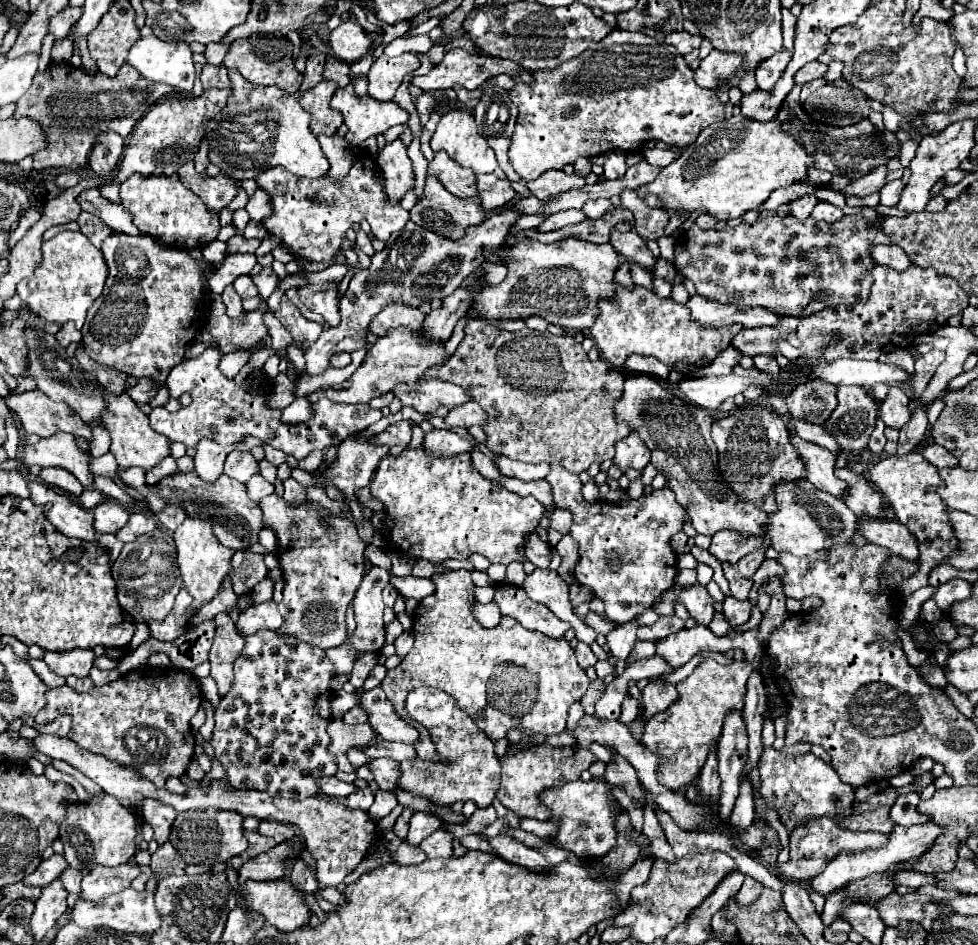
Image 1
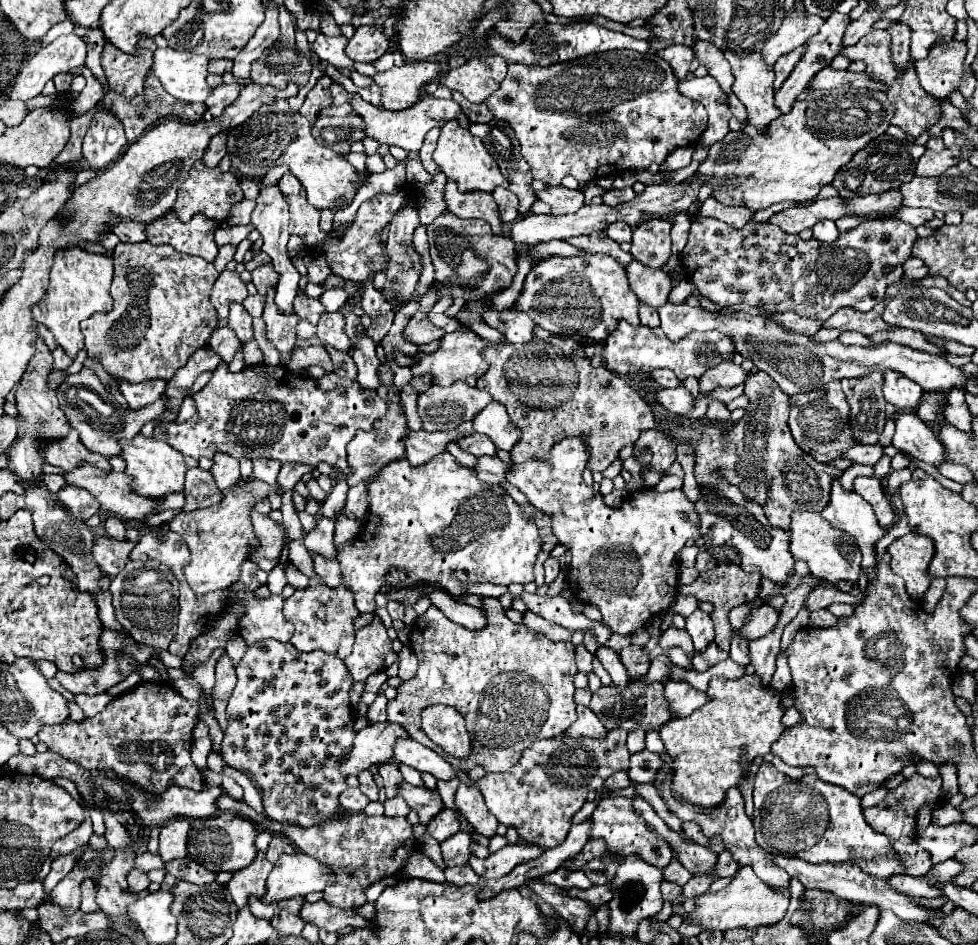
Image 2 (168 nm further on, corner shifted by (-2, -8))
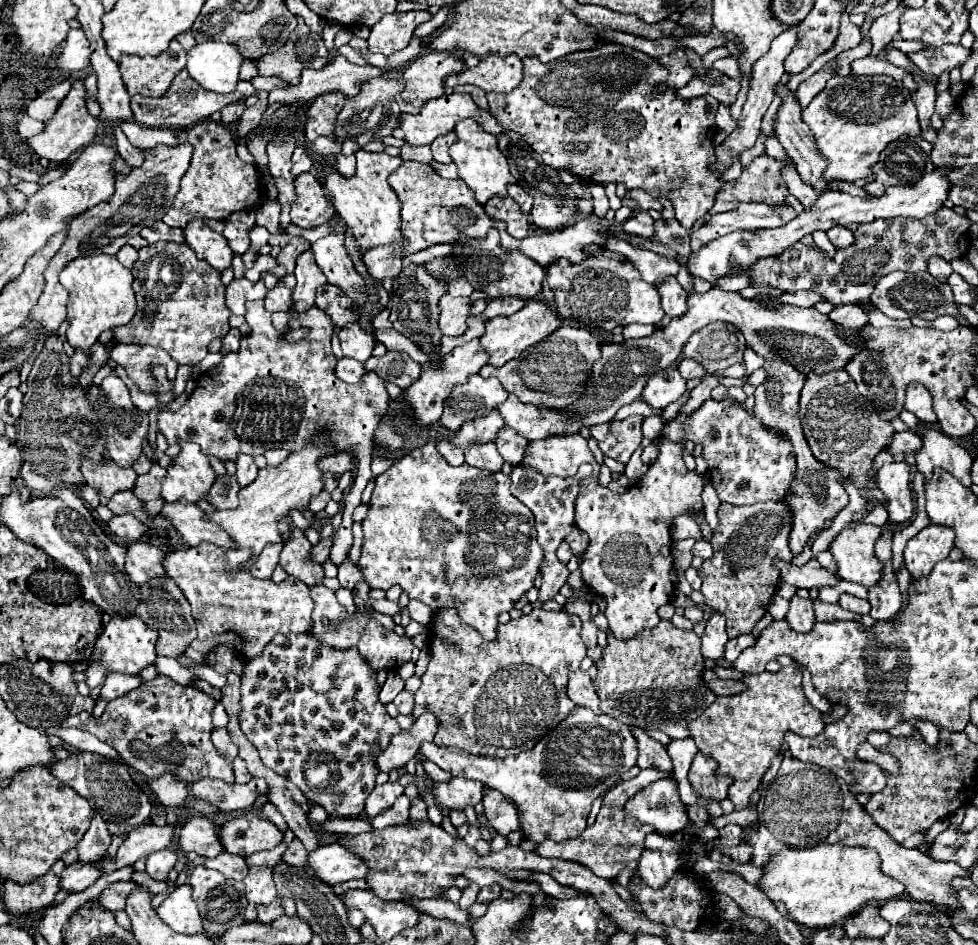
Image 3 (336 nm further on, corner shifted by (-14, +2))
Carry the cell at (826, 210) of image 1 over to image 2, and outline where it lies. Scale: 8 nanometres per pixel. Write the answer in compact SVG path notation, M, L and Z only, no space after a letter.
M820 220L820 224L816 224L814 228L812 228L812 236L816 238L816 240L820 240L820 242L832 242L832 240L838 240L838 228L836 228L836 224L832 222L832 220Z

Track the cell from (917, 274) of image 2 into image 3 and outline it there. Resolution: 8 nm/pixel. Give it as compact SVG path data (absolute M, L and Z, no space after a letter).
M930 258L928 260L928 272L938 278L940 282L946 282L948 276L952 274L952 266L950 262L944 262L944 258Z

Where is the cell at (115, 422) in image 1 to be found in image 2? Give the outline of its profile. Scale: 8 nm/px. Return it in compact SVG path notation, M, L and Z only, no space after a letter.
M136 434L132 440L124 440L122 446L122 458L126 460L126 474L134 478L132 488L148 498L164 498L166 494L182 492L184 490L184 474L186 474L186 462L180 452L176 452L166 442L144 438L142 434Z

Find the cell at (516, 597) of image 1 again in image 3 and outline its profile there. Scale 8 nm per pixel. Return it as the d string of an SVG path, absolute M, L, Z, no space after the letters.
M566 602L564 604L564 610L568 614L576 614L580 620L590 620L590 602Z

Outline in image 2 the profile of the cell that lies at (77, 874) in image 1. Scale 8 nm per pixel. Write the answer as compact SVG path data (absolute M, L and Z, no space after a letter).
M86 880L82 884L82 904L80 904L82 912L96 912L98 904L96 904L96 888L92 880Z

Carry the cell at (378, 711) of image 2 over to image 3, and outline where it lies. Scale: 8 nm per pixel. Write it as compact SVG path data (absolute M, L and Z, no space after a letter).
M402 690L402 692L394 698L394 706L398 708L400 714L412 714L412 708L414 708L414 696L412 696L412 692Z

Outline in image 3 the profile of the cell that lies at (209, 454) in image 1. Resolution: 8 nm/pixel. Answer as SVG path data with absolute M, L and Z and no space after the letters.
M240 454L236 458L236 478L238 478L238 484L240 486L248 486L256 476L258 476L258 468L256 468L252 456Z

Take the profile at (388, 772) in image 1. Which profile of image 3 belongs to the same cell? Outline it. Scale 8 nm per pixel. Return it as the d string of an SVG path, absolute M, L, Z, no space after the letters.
M450 778L448 782L434 782L432 796L440 808L464 810L466 806L474 806L482 800L482 782L468 778Z

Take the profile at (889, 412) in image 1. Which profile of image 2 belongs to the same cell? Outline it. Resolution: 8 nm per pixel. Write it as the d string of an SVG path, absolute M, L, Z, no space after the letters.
M902 412L896 416L896 434L892 446L902 454L932 466L940 466L946 460L942 442L914 412Z

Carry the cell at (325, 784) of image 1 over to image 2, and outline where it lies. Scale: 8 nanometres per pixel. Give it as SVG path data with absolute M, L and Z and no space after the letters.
M348 788L348 790L344 792L344 796L340 796L342 808L344 808L346 812L350 812L350 814L360 814L360 812L366 808L368 802L370 802L370 800L368 800L358 788Z

